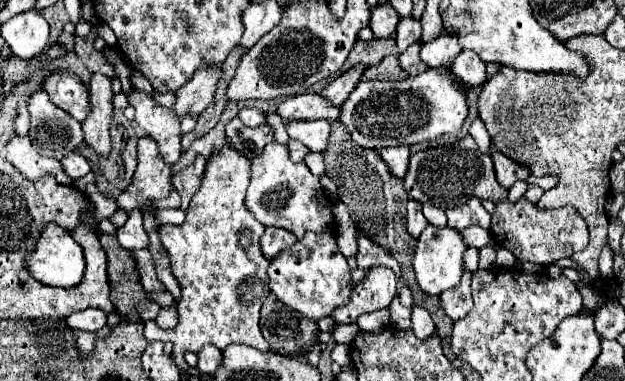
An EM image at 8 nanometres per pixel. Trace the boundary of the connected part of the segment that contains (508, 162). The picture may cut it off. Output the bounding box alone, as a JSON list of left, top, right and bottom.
[492,151,530,187]

